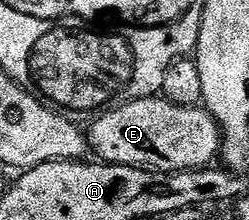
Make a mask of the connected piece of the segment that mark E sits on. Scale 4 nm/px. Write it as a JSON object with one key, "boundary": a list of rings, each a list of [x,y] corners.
{"boundary":[[[163,96],[125,101],[101,113],[96,120],[92,134],[90,130],[91,149],[94,154],[96,150],[97,159],[113,166],[136,166],[139,170],[161,170],[167,174],[202,170],[211,167],[222,150],[220,125],[207,110],[176,106]]]}

